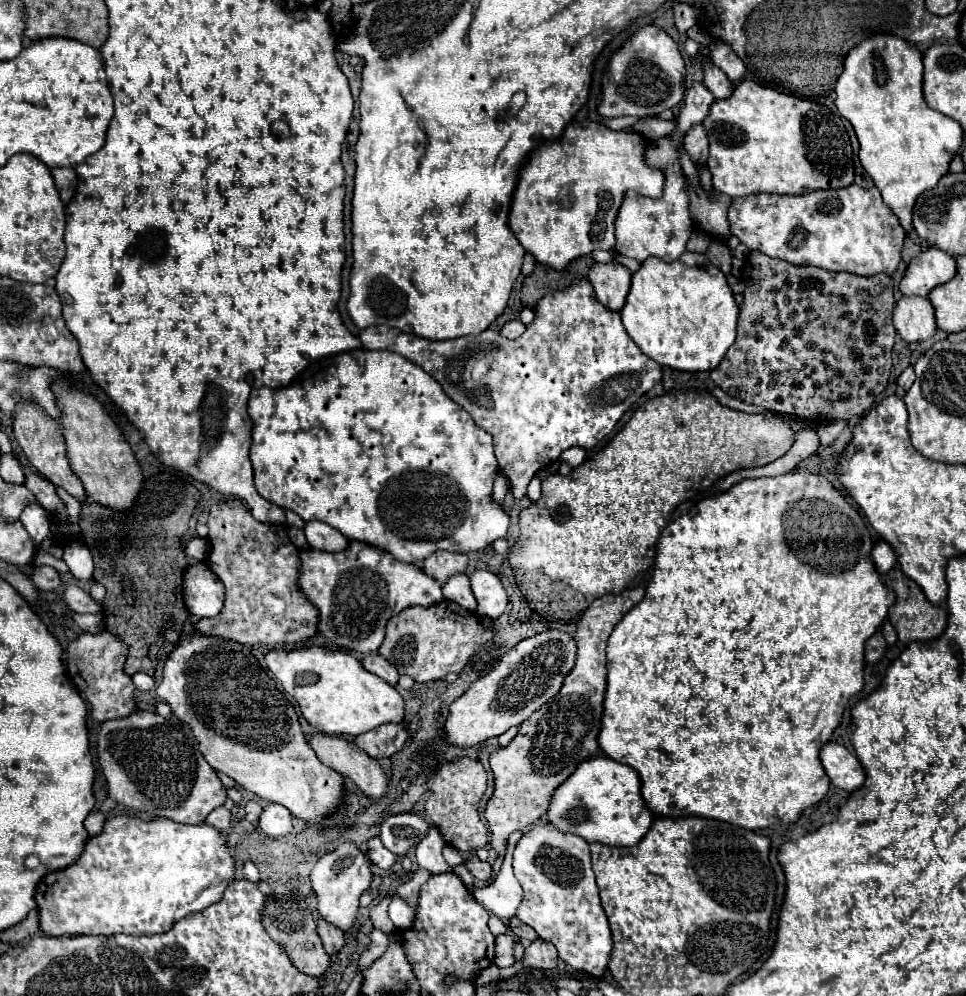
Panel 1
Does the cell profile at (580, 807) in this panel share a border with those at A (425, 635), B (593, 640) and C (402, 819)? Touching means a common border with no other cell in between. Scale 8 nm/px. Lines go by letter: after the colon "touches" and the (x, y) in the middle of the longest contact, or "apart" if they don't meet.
A: apart
B: touches (565, 781)
C: apart

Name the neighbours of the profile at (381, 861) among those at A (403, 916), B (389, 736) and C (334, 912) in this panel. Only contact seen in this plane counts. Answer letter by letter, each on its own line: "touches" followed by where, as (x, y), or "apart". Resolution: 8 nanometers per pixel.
A: apart
B: apart
C: touches (368, 857)

